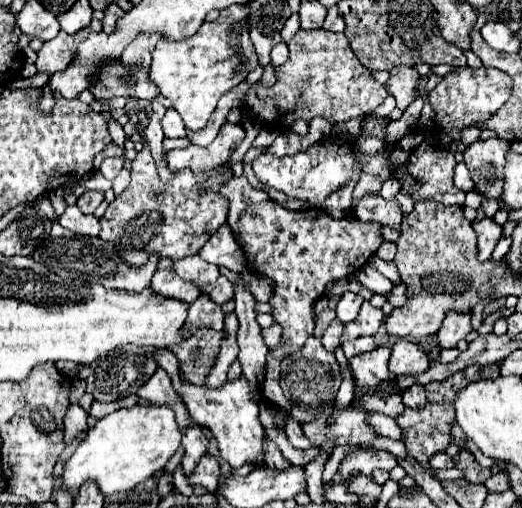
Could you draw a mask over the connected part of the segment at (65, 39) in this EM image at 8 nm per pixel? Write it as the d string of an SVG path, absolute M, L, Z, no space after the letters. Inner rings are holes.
M93 20L89 28L85 28L85 32L77 32L75 36L65 34L63 30L49 42L43 44L43 48L37 52L37 72L45 72L45 74L55 74L59 70L65 70L65 66L69 66L69 62L73 60L73 50L77 48L77 44L89 34L89 32L101 32L103 24L99 20Z

